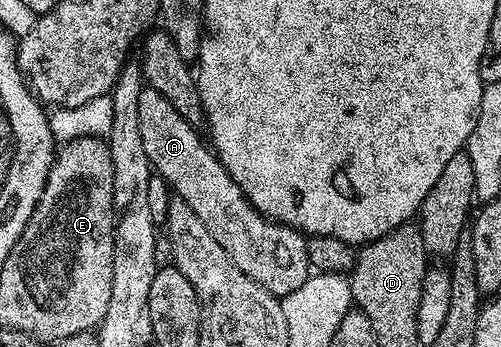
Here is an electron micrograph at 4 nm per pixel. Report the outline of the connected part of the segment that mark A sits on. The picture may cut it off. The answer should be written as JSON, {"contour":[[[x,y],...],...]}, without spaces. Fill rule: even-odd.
{"contour":[[[150,88],[142,90],[137,100],[137,124],[141,128],[141,141],[145,147],[145,156],[149,156],[151,161],[152,171],[167,181],[173,193],[181,196],[181,200],[185,200],[189,208],[197,212],[201,224],[205,224],[205,228],[209,228],[209,236],[213,236],[213,240],[217,240],[217,244],[225,248],[229,260],[233,260],[233,264],[237,264],[237,268],[241,268],[241,272],[245,272],[249,280],[257,280],[261,288],[280,300],[289,292],[297,292],[297,288],[301,288],[301,284],[305,284],[305,280],[313,273],[304,235],[291,226],[269,220],[259,213],[255,205],[243,195],[239,185],[227,175],[227,170],[219,163],[214,149],[204,139],[204,143],[199,139],[200,131],[186,122],[181,112],[177,112],[177,108],[173,108],[173,104],[169,104],[169,100],[161,96],[161,92]]]}

